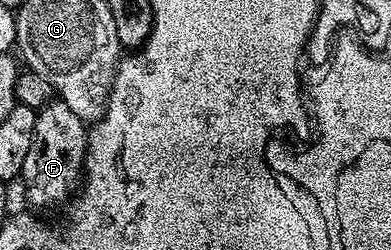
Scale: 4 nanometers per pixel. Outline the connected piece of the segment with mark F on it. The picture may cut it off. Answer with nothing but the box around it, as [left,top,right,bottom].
[20,101,87,207]

